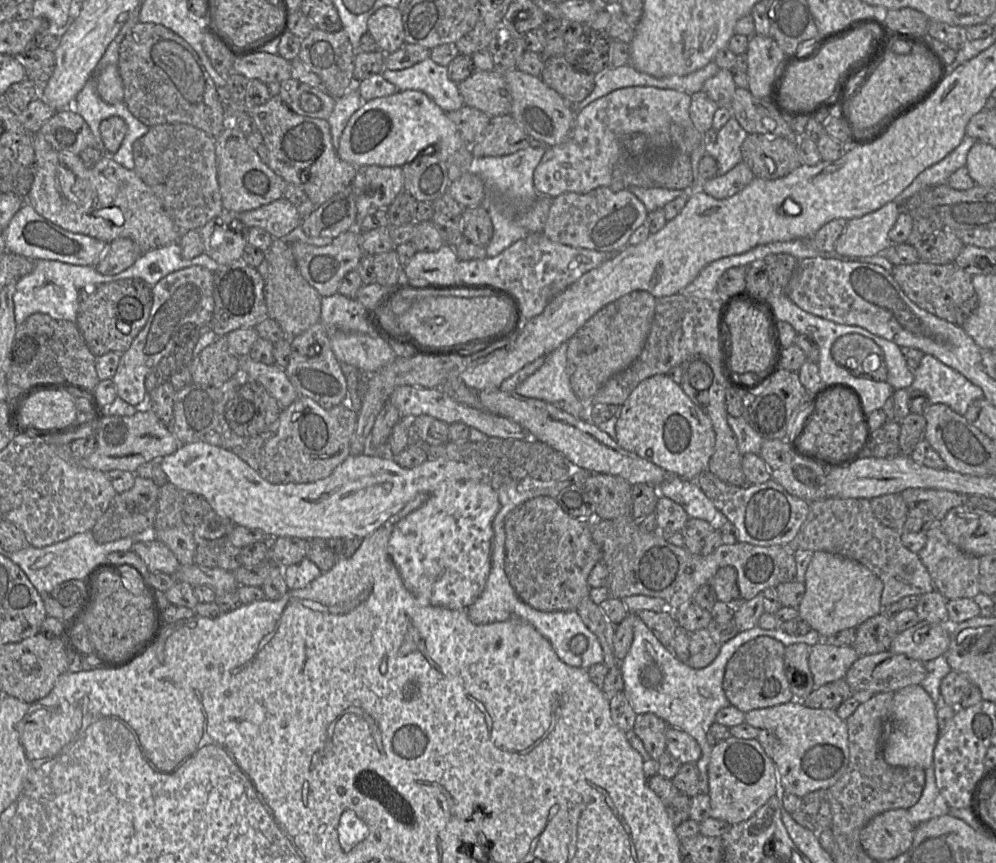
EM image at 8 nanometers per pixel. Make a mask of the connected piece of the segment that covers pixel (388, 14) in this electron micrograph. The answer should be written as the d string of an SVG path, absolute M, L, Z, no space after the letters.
M383 6L377 9L368 18L367 29L378 50L385 54L393 53L405 43L402 10L399 8Z

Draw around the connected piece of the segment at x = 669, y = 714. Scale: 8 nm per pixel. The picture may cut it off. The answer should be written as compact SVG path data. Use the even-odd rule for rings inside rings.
M635 616L633 621L633 641L628 653L620 662L624 682L623 692L637 715L652 713L663 719L670 727L686 732L698 742L702 755L695 764L699 771L699 790L702 794L708 793L707 770L713 748L707 741L706 733L715 722L717 712L731 705L723 689L726 665L741 645L759 636L772 637L784 646L795 643L814 646L823 640L814 630L805 635L789 635L780 629L764 630L756 626L739 632L722 644L718 656L710 665L694 669L679 660L668 646L662 644L641 619Z

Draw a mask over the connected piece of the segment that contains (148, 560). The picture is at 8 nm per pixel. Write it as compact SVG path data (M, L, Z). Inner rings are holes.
M159 540L138 542L132 551L141 557L151 572L174 575L181 567L174 553Z

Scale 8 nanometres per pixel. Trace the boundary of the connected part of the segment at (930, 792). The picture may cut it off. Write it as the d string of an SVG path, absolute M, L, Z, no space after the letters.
M932 761L932 764L925 769L925 786L921 797L908 809L907 818L914 826L918 826L932 818L949 814L949 810L949 805L937 788Z

